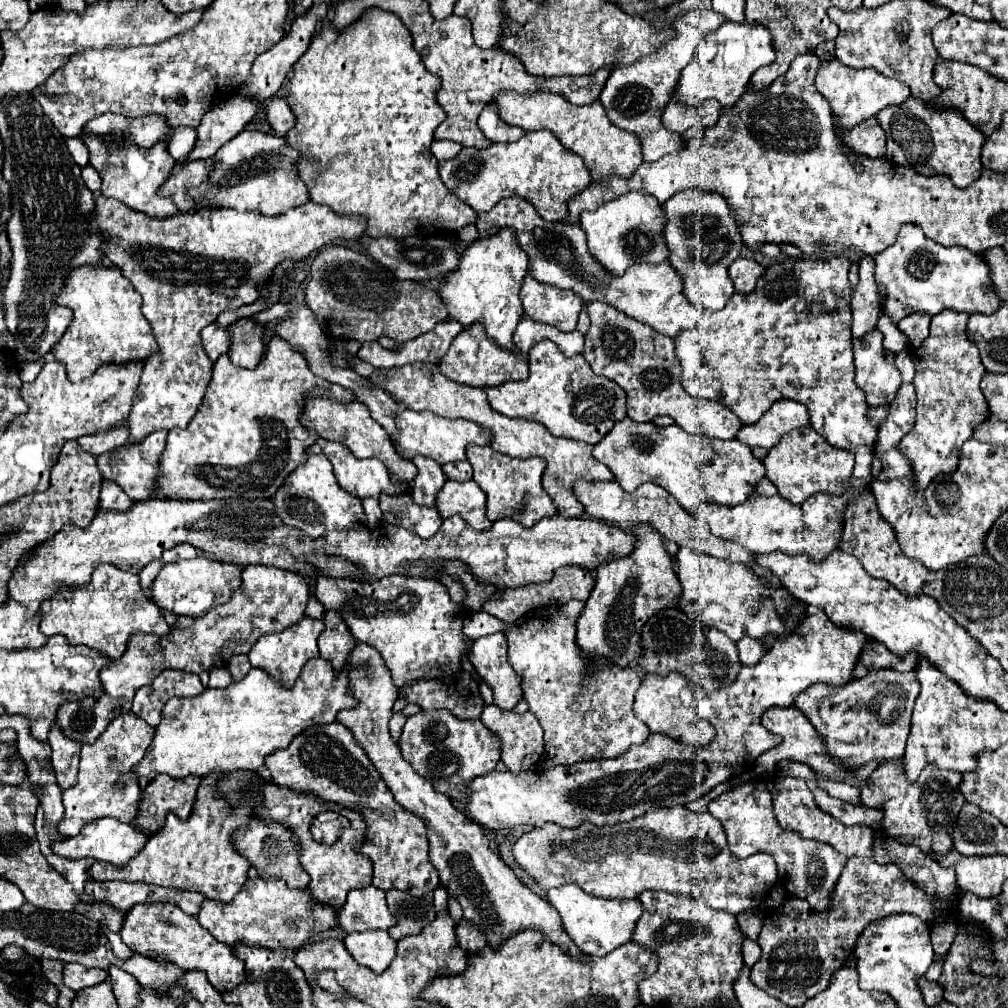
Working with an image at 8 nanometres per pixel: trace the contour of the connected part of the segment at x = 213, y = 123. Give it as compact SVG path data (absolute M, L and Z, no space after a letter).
M232 96L212 110L208 110L198 126L198 140L194 150L188 154L188 160L208 160L216 154L220 146L232 140L236 134L244 130L244 126L252 120L256 108L248 104L248 100L240 100L240 96Z

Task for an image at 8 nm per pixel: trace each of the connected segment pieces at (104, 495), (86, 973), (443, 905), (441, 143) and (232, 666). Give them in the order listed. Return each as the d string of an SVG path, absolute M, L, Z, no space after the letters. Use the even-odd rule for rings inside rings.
M108 480L102 482L102 492L100 492L100 508L102 510L126 512L134 504L136 504L136 500L132 500L118 484L112 484Z
M72 962L64 966L64 984L68 988L72 988L74 992L96 986L96 984L104 982L106 978L108 978L108 972L100 970L100 968L86 968L82 964L72 964Z
M440 886L434 890L434 908L436 908L436 912L448 910L448 894Z
M434 140L432 142L432 154L438 158L438 162L452 160L460 150L462 150L462 146L452 140Z
M234 654L228 662L228 670L232 672L232 680L244 678L244 674L250 670L250 662L246 654Z

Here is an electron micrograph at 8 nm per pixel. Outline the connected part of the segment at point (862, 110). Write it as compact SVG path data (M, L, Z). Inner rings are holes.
M838 60L822 62L820 72L816 76L816 88L830 102L832 112L840 116L840 124L844 124L844 128L852 128L852 124L858 124L858 120L870 118L884 108L900 106L910 98L908 84L902 84L900 80L894 80L894 78L886 78L872 68L856 70L856 68L844 66Z

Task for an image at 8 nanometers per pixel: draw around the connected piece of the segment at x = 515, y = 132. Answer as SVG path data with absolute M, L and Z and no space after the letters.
M486 106L478 116L478 126L490 142L512 142L524 136L524 130L512 124L506 124L498 118L494 106Z

